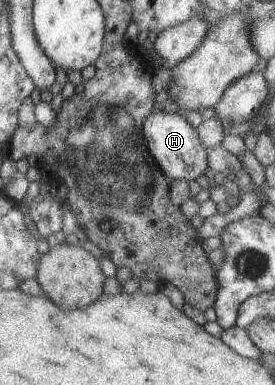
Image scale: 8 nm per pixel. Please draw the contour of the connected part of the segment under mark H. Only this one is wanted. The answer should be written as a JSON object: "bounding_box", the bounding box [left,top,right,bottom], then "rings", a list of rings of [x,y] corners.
{"bounding_box":[144,110,208,180],"rings":[[[154,110],[144,121],[146,148],[161,171],[171,180],[196,180],[208,167],[208,155],[201,145],[197,129],[192,127],[181,116]]]}

